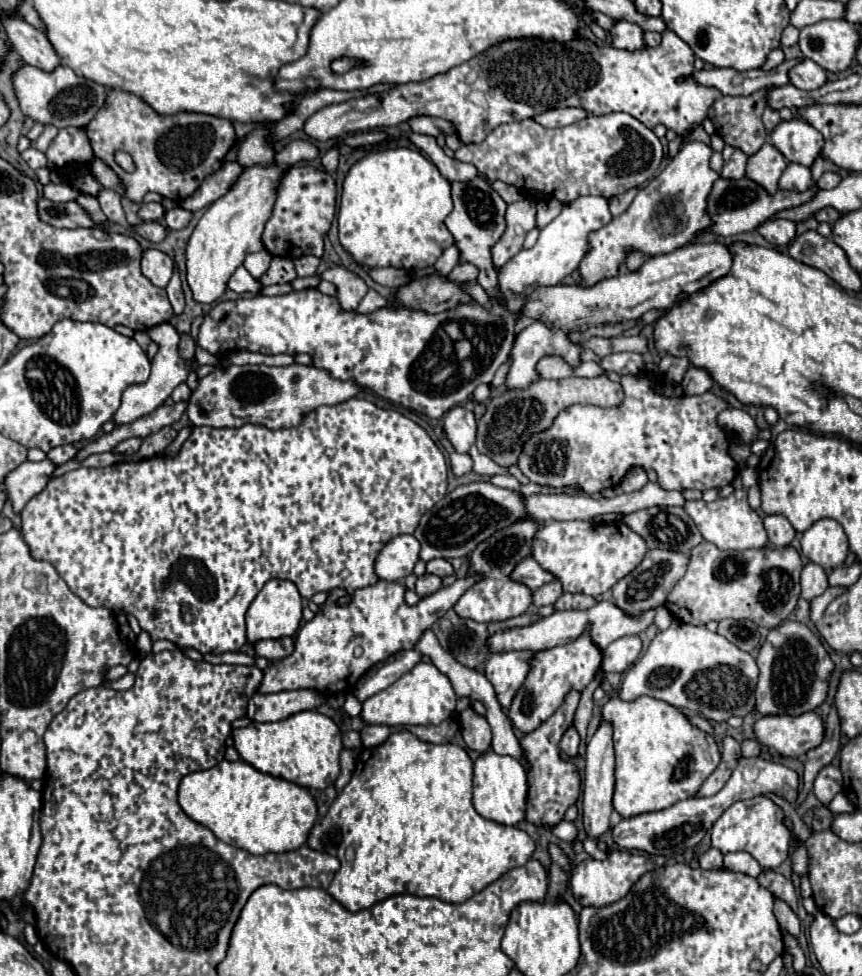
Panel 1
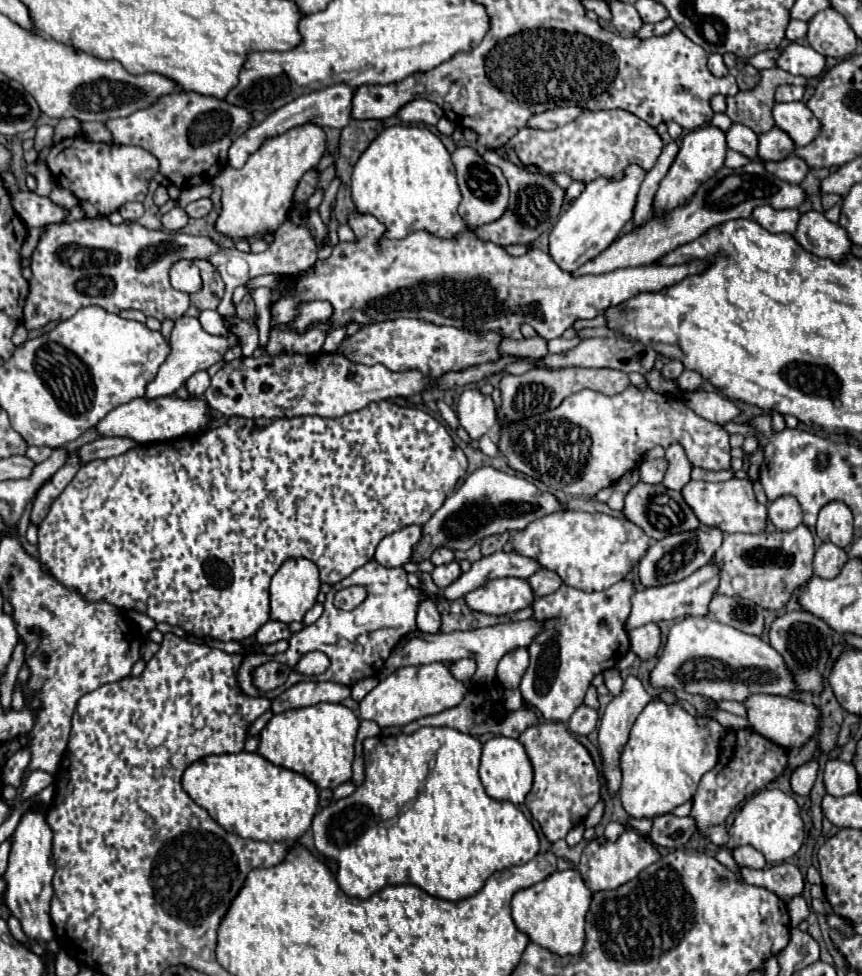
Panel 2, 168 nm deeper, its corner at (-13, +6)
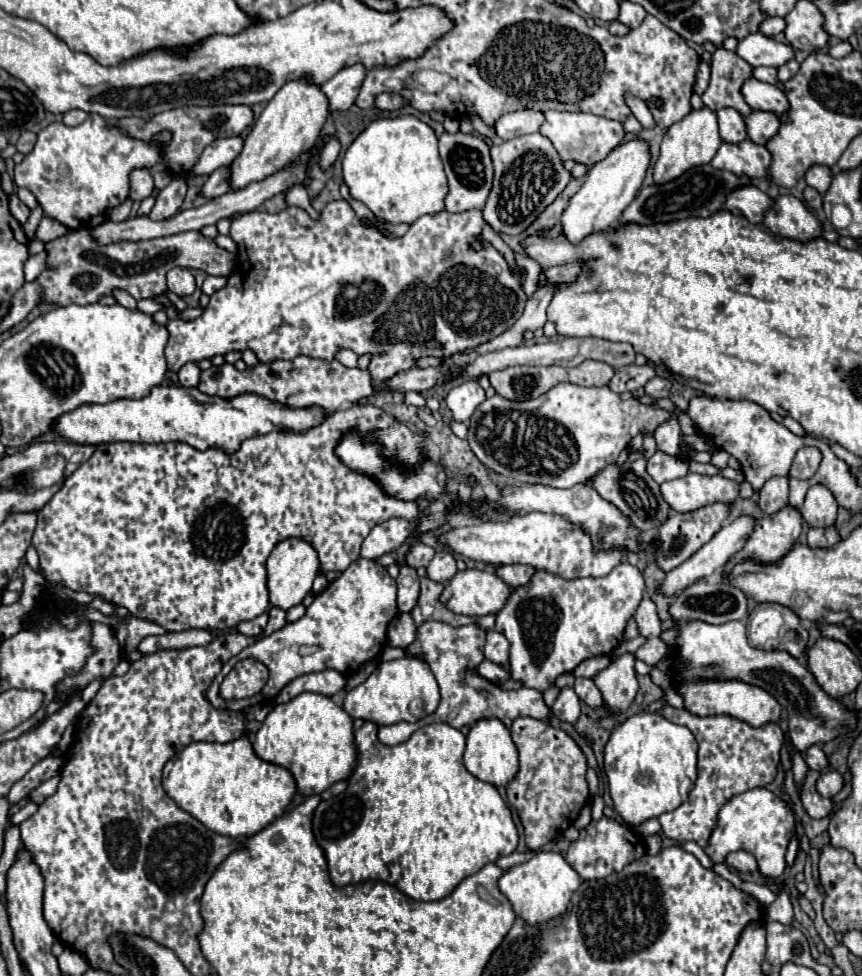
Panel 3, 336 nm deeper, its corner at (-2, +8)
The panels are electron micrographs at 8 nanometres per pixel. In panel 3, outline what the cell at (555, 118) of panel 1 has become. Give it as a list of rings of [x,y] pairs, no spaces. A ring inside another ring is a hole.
[[[523,109],[523,111],[501,115],[499,121],[495,123],[495,131],[503,141],[507,141],[507,139],[515,139],[519,135],[535,133],[543,125],[543,121],[545,121],[545,117],[541,111]]]

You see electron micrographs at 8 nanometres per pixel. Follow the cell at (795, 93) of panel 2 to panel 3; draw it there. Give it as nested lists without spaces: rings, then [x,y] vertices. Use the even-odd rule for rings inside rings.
[[[755,67],[753,69],[753,77],[757,77],[759,81],[777,85],[777,69],[775,67]]]

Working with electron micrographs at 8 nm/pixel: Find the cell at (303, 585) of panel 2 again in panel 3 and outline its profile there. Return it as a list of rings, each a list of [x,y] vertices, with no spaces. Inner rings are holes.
[[[289,537],[277,543],[267,559],[267,575],[269,575],[267,587],[269,587],[271,605],[281,607],[283,611],[287,611],[293,605],[299,605],[303,597],[311,591],[317,573],[319,573],[319,557],[313,545],[309,545],[309,541],[301,541],[299,537]]]

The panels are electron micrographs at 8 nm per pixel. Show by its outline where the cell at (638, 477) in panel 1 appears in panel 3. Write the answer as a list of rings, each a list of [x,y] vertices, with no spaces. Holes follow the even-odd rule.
[[[655,451],[655,455],[647,463],[647,473],[657,483],[663,483],[669,479],[679,479],[679,477],[685,477],[689,473],[689,459]]]

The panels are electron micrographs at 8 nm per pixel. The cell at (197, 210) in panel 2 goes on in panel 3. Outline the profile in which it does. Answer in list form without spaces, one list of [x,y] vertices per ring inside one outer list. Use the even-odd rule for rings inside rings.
[[[221,167],[221,169],[213,171],[209,175],[209,179],[205,181],[203,195],[213,199],[213,197],[219,197],[219,195],[227,193],[229,189],[231,189],[231,185],[229,185],[229,167]]]

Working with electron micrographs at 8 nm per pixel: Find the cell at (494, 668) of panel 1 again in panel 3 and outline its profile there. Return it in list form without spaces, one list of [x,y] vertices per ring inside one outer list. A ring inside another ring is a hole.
[[[487,631],[487,643],[485,643],[485,659],[493,663],[507,663],[509,661],[509,641],[505,635],[497,631]]]

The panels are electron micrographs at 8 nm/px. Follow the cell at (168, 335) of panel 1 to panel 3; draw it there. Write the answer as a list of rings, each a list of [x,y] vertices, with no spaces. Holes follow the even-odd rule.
[[[343,199],[325,205],[325,209],[319,213],[319,219],[311,219],[311,215],[301,207],[285,207],[279,213],[267,213],[267,211],[241,213],[233,219],[231,233],[229,233],[231,239],[237,243],[237,265],[233,267],[233,273],[229,273],[227,285],[211,295],[207,309],[195,321],[185,323],[181,319],[173,319],[167,323],[167,331],[169,331],[169,343],[165,347],[167,367],[171,371],[179,371],[189,361],[199,363],[199,361],[211,359],[215,355],[225,355],[229,351],[245,351],[245,349],[251,349],[261,363],[269,363],[269,361],[277,361],[277,359],[291,361],[299,355],[307,355],[307,357],[315,357],[315,359],[323,359],[323,361],[333,361],[337,351],[351,349],[359,357],[365,353],[373,353],[371,363],[369,363],[369,373],[373,373],[375,381],[387,381],[389,377],[395,377],[397,373],[401,373],[401,369],[411,369],[417,363],[417,359],[421,359],[421,357],[449,357],[457,351],[477,347],[477,345],[505,333],[517,321],[517,317],[521,317],[523,307],[527,303],[527,297],[519,285],[519,277],[515,273],[511,273],[507,261],[493,245],[483,241],[481,251],[469,249],[469,243],[475,241],[475,237],[481,233],[483,223],[485,223],[485,219],[483,219],[481,209],[469,209],[465,213],[449,213],[447,209],[443,209],[441,213],[423,215],[421,219],[417,219],[411,225],[411,229],[407,231],[407,235],[387,239],[377,229],[361,225],[355,211]]]

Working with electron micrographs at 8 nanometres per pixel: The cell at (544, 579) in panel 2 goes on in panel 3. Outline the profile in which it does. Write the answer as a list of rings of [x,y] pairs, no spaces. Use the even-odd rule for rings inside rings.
[[[501,565],[495,569],[495,573],[509,585],[509,587],[521,587],[525,585],[535,569],[531,565]]]

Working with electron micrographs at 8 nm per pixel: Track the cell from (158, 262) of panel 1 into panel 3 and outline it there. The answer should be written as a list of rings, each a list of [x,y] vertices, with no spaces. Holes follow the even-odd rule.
[[[173,267],[167,273],[167,287],[179,297],[187,297],[195,291],[195,277],[185,267]]]

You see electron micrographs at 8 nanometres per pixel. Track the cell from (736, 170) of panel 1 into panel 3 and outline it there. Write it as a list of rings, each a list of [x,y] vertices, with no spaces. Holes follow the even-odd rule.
[[[725,107],[717,111],[719,117],[719,135],[725,143],[741,143],[747,139],[743,115],[733,107]]]

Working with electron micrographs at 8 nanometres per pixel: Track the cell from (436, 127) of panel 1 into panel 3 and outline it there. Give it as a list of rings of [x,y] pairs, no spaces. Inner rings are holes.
[[[381,93],[375,99],[375,107],[383,109],[383,111],[395,111],[401,105],[405,105],[405,99],[401,95],[397,95],[397,93]]]

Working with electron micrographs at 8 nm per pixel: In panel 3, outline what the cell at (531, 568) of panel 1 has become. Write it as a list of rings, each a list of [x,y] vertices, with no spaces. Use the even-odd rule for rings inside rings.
[[[357,559],[353,565],[341,573],[339,579],[335,579],[325,591],[315,595],[313,603],[307,607],[307,613],[295,621],[287,623],[283,629],[271,633],[269,637],[263,637],[261,641],[249,645],[239,655],[231,657],[221,673],[213,679],[213,685],[205,691],[207,701],[215,709],[231,709],[231,711],[243,711],[251,705],[257,705],[259,701],[273,699],[289,681],[295,677],[301,677],[305,673],[335,669],[343,675],[355,673],[363,663],[375,659],[383,645],[387,643],[387,625],[397,615],[395,607],[395,579],[385,571],[385,567],[377,565],[369,559]],[[303,645],[319,645],[319,649],[311,655],[299,655],[299,647]],[[243,659],[257,659],[269,669],[269,681],[261,689],[259,695],[251,699],[241,701],[225,701],[219,697],[219,685],[225,679],[225,675],[235,667],[235,663]]]

